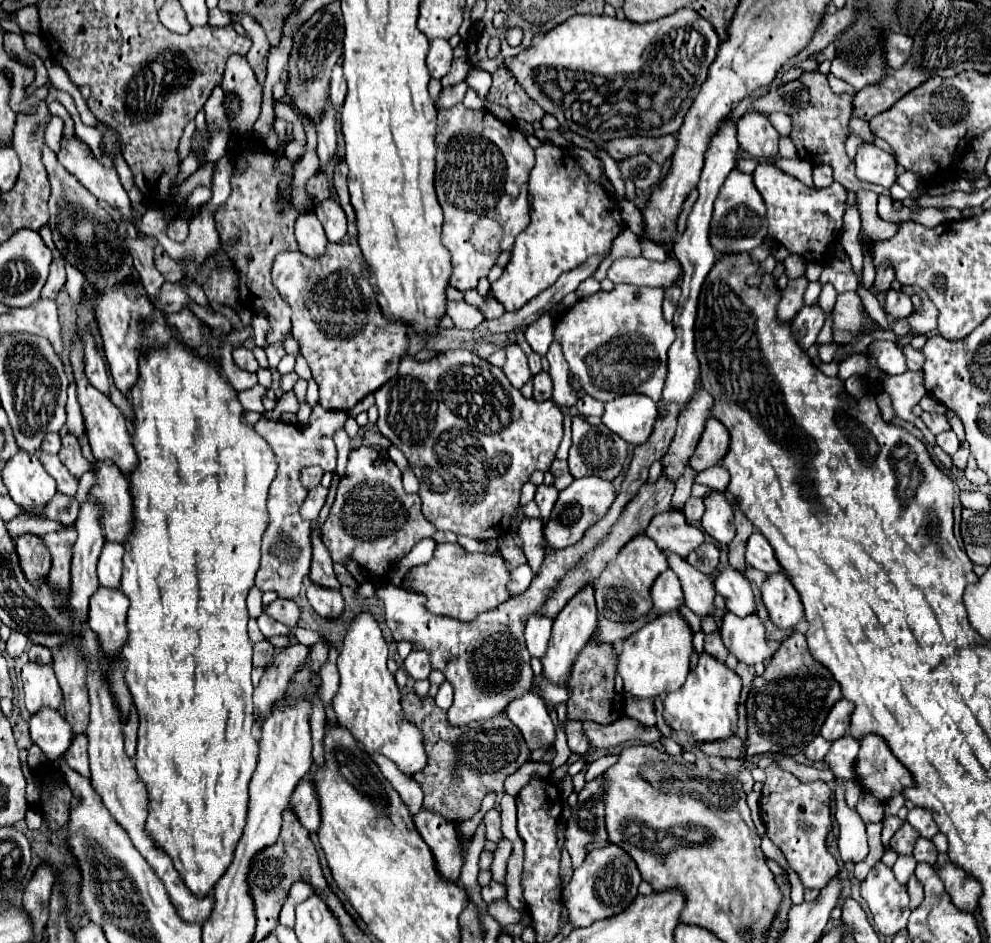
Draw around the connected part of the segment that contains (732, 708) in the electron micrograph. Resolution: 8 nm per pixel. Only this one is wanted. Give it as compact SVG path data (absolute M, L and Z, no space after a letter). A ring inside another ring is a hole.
M700 653L696 667L690 671L682 689L668 693L664 699L664 719L672 729L684 729L692 741L718 741L736 733L736 705L742 681L736 671L724 663Z

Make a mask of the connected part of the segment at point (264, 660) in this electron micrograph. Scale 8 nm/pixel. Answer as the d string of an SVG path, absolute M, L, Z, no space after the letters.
M262 639L258 643L254 643L254 667L266 667L270 661L274 659L274 645L268 639Z

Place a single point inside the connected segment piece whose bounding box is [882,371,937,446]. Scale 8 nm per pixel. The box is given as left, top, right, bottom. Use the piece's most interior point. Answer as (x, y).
(905, 390)

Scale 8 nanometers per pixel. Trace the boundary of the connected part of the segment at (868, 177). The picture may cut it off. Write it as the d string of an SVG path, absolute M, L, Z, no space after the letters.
M862 143L856 153L856 177L868 183L876 183L882 187L892 187L896 181L896 161L894 157L872 145Z

